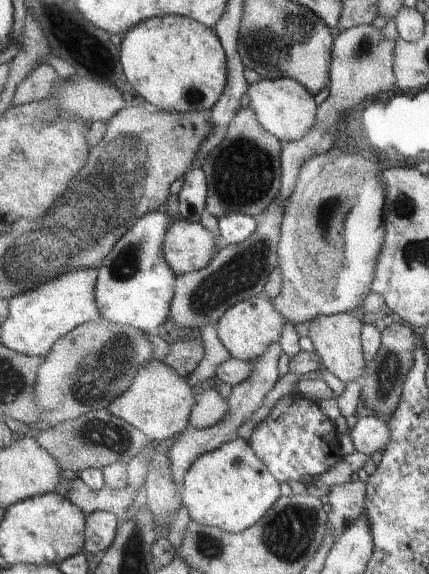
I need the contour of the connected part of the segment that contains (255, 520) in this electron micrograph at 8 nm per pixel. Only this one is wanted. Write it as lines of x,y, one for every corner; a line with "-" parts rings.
240,438
201,457
185,479
184,503
191,517
233,534
258,525
283,498
281,483
257,456
249,441

